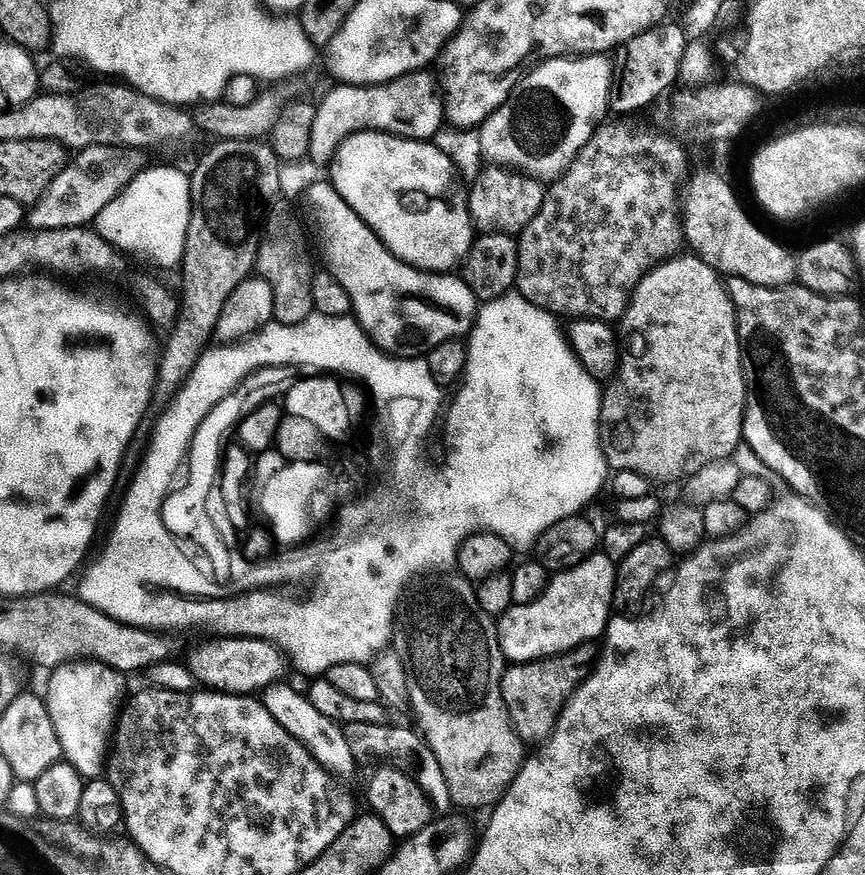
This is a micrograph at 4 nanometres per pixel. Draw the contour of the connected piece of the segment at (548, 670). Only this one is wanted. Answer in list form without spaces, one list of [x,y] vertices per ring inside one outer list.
[[[595,643],[579,644],[571,652],[562,652],[558,656],[547,656],[545,660],[531,660],[528,664],[512,664],[505,667],[500,678],[500,689],[504,705],[508,708],[508,717],[512,719],[520,739],[525,742],[543,742],[556,728],[564,705],[569,696],[583,684],[598,659]]]

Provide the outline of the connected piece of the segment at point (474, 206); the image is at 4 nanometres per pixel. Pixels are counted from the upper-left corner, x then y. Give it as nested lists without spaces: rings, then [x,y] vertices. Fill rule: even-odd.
[[[488,166],[473,182],[466,211],[479,233],[515,235],[522,232],[541,209],[546,195],[540,181],[499,166]]]

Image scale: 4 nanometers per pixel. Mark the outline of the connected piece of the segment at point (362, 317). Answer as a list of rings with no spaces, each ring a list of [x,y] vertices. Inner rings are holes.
[[[316,182],[308,189],[307,199],[312,199],[312,208],[316,211],[316,220],[320,223],[320,232],[324,235],[324,260],[327,271],[332,273],[338,282],[350,294],[352,303],[351,315],[361,325],[369,339],[377,348],[384,353],[395,353],[398,339],[392,334],[392,328],[402,328],[406,334],[413,332],[441,332],[445,341],[455,341],[465,334],[471,333],[476,324],[476,313],[478,311],[478,299],[471,290],[471,286],[456,274],[445,274],[442,272],[423,272],[409,264],[403,264],[396,255],[390,251],[385,244],[376,237],[354,214],[354,210],[337,194],[331,183]]]

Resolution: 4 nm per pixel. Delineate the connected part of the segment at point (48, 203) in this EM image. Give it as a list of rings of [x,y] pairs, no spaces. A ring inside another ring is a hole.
[[[108,144],[92,145],[85,149],[83,157],[94,160],[100,166],[92,173],[78,167],[67,165],[57,172],[47,186],[47,190],[36,202],[33,211],[39,224],[45,229],[76,228],[92,224],[102,210],[127,188],[130,182],[143,169],[143,155],[139,150],[130,150]]]

